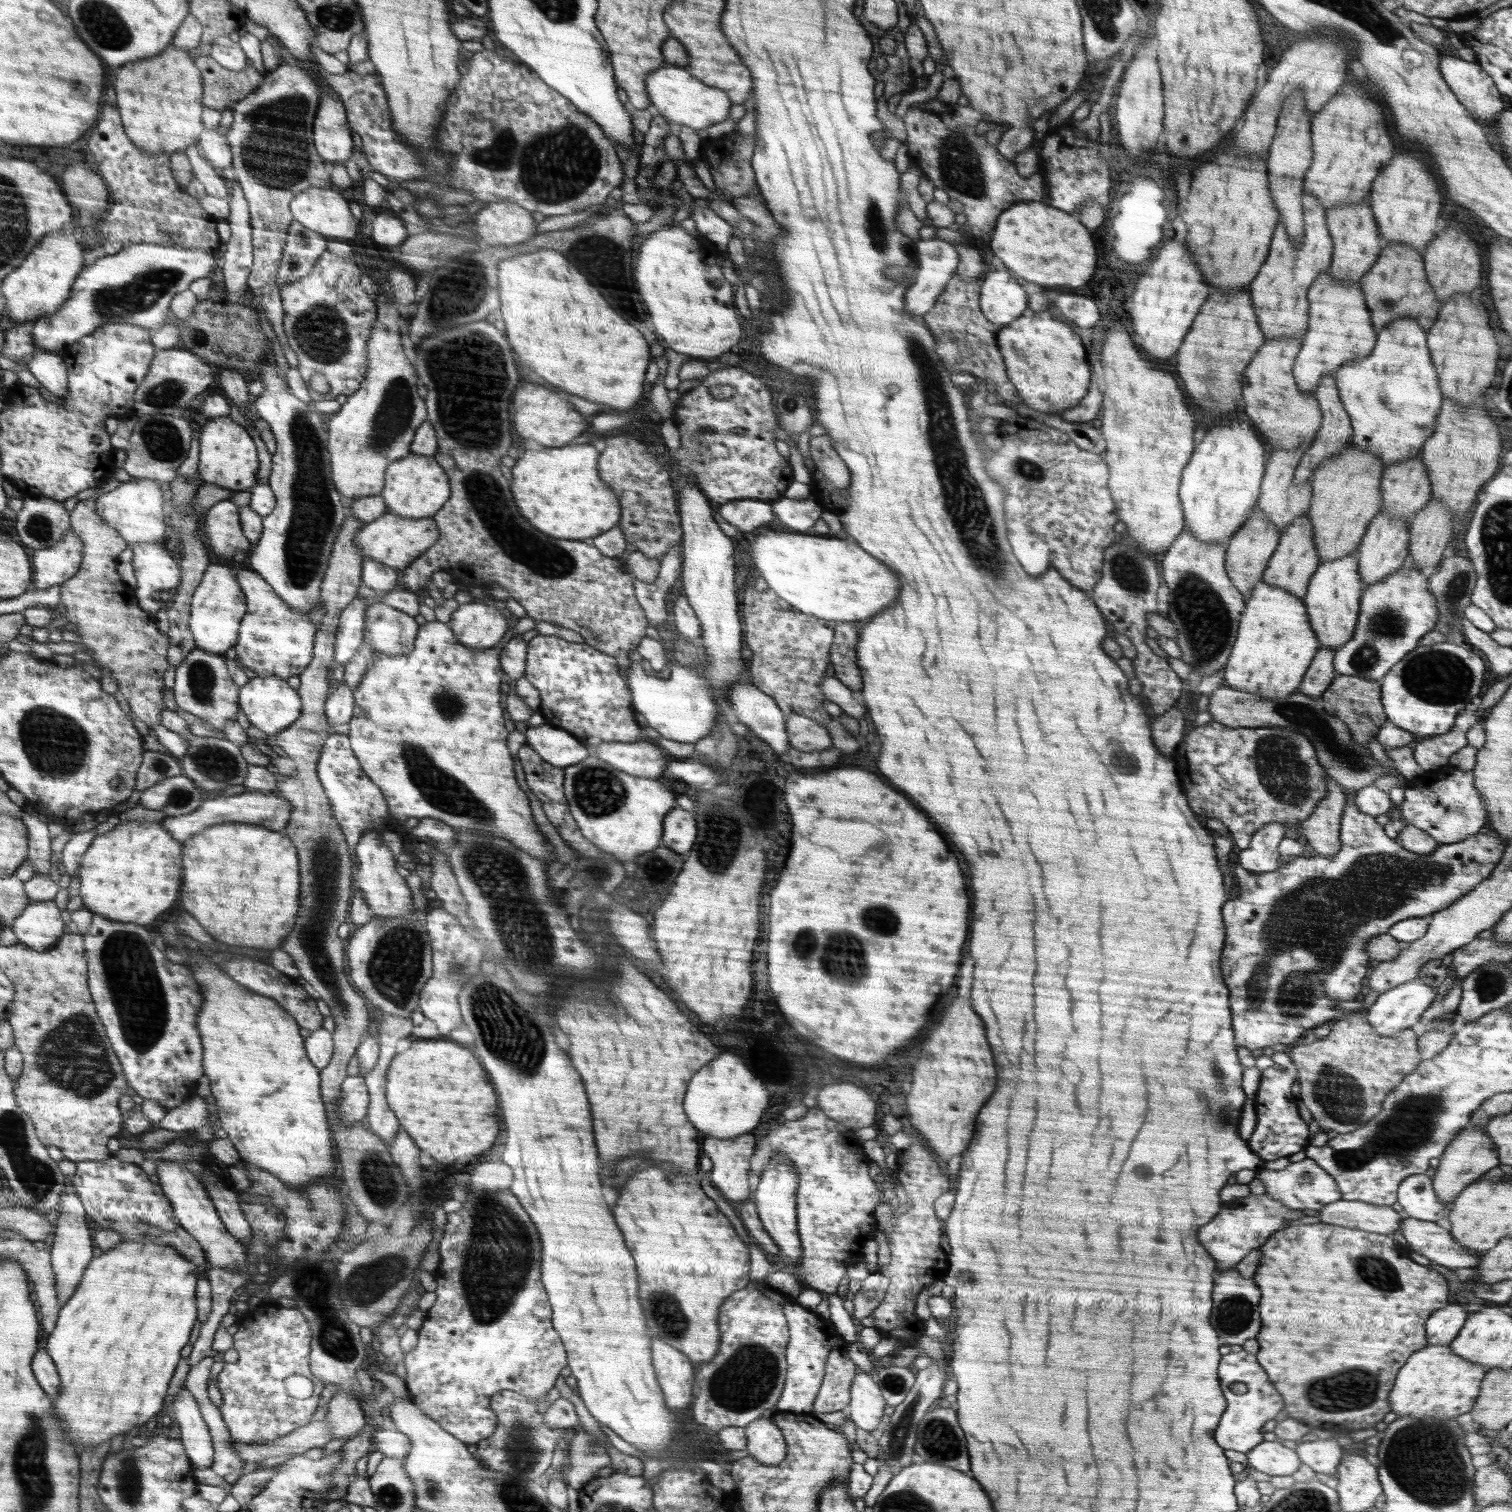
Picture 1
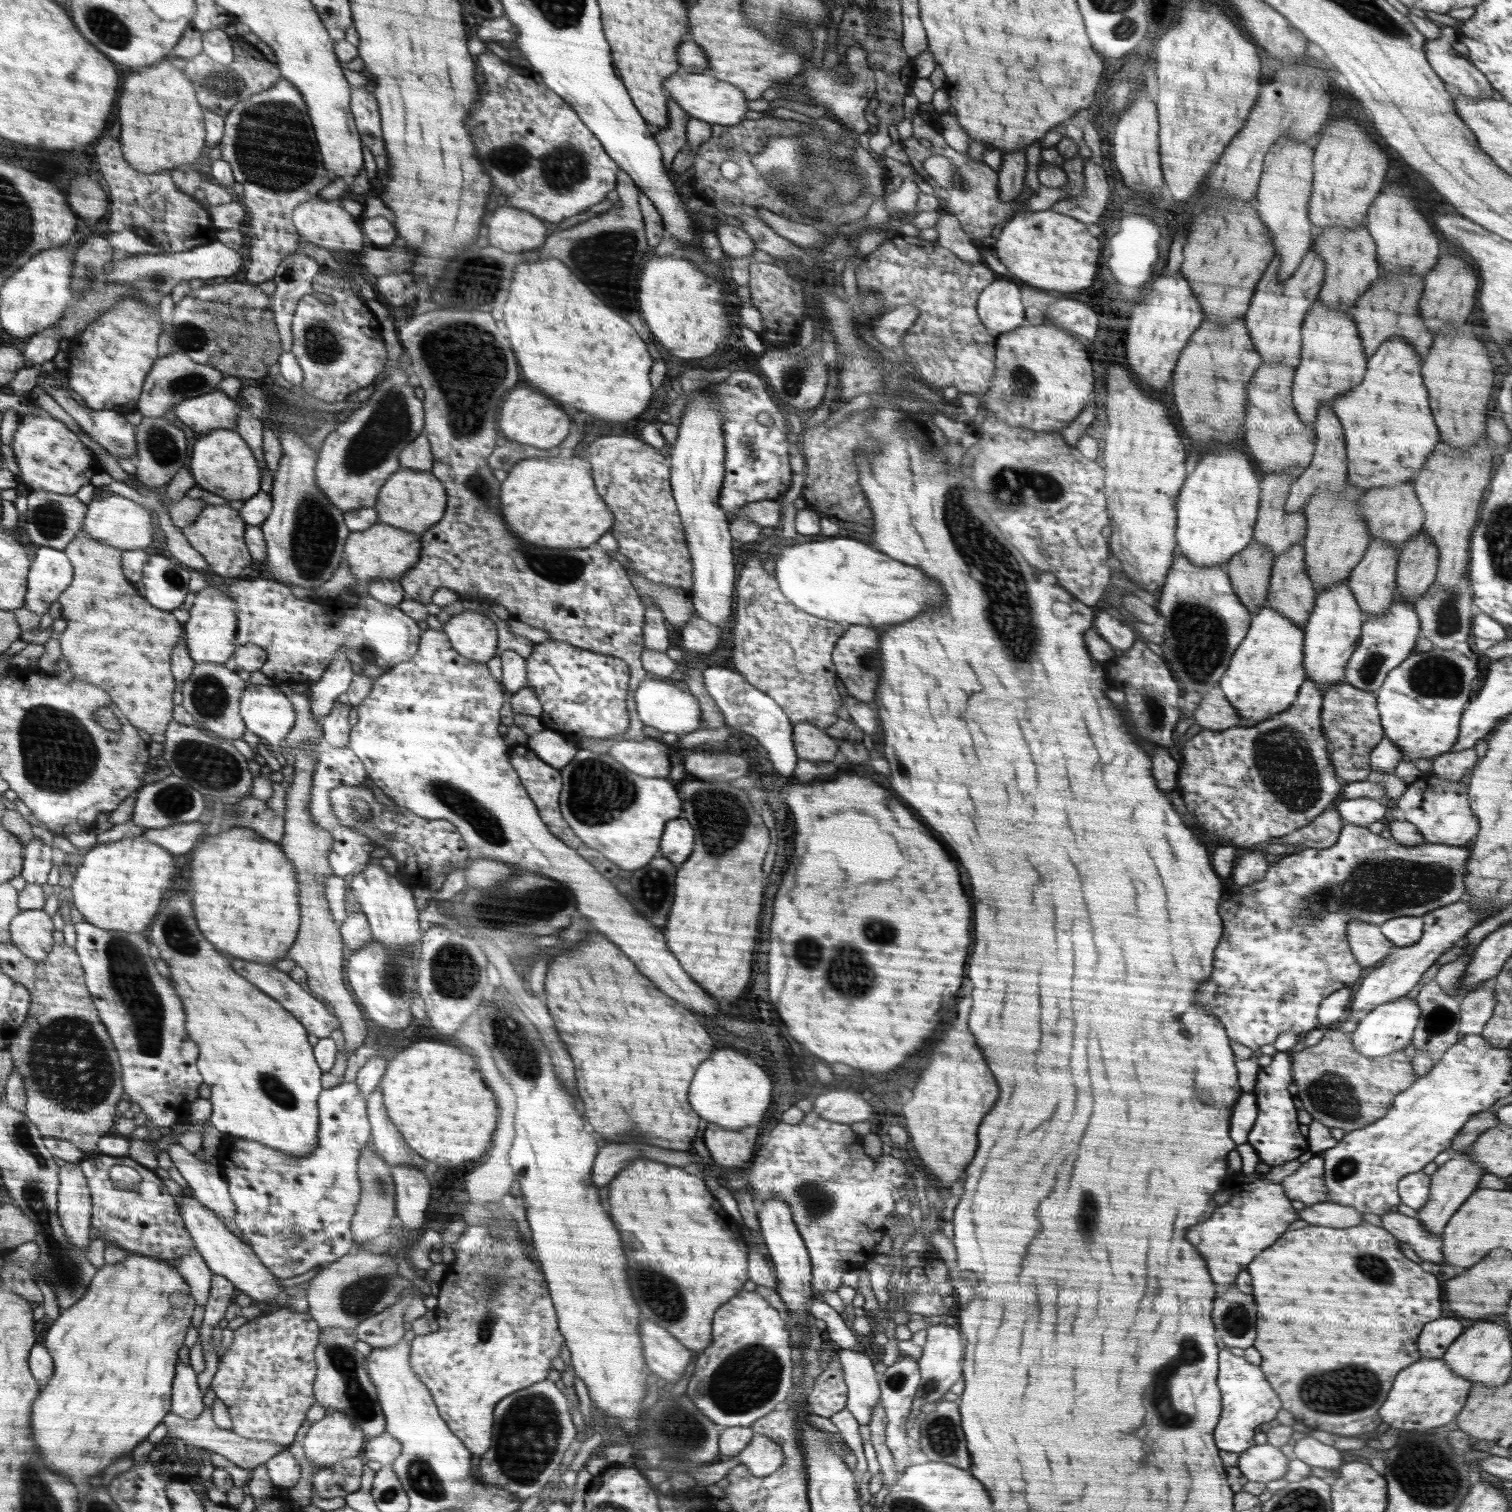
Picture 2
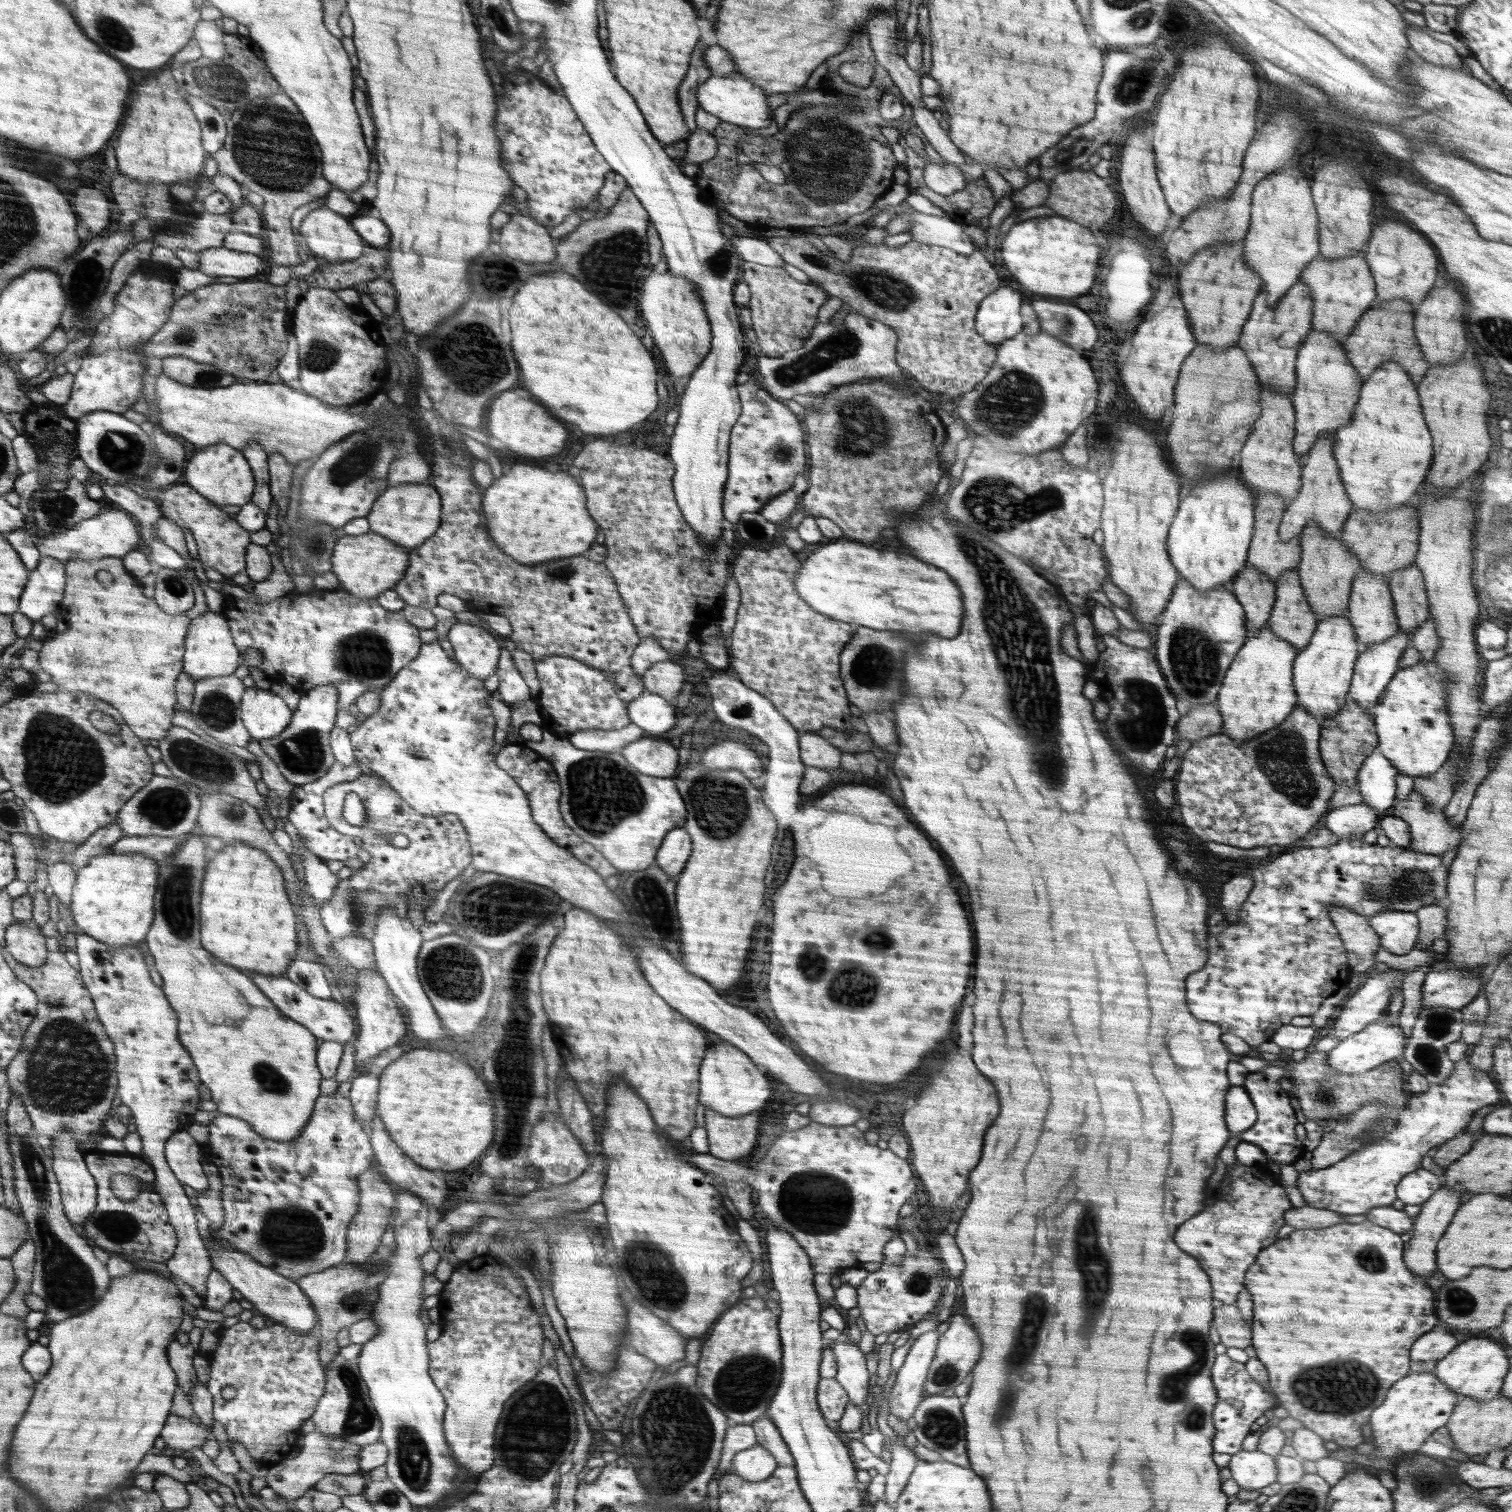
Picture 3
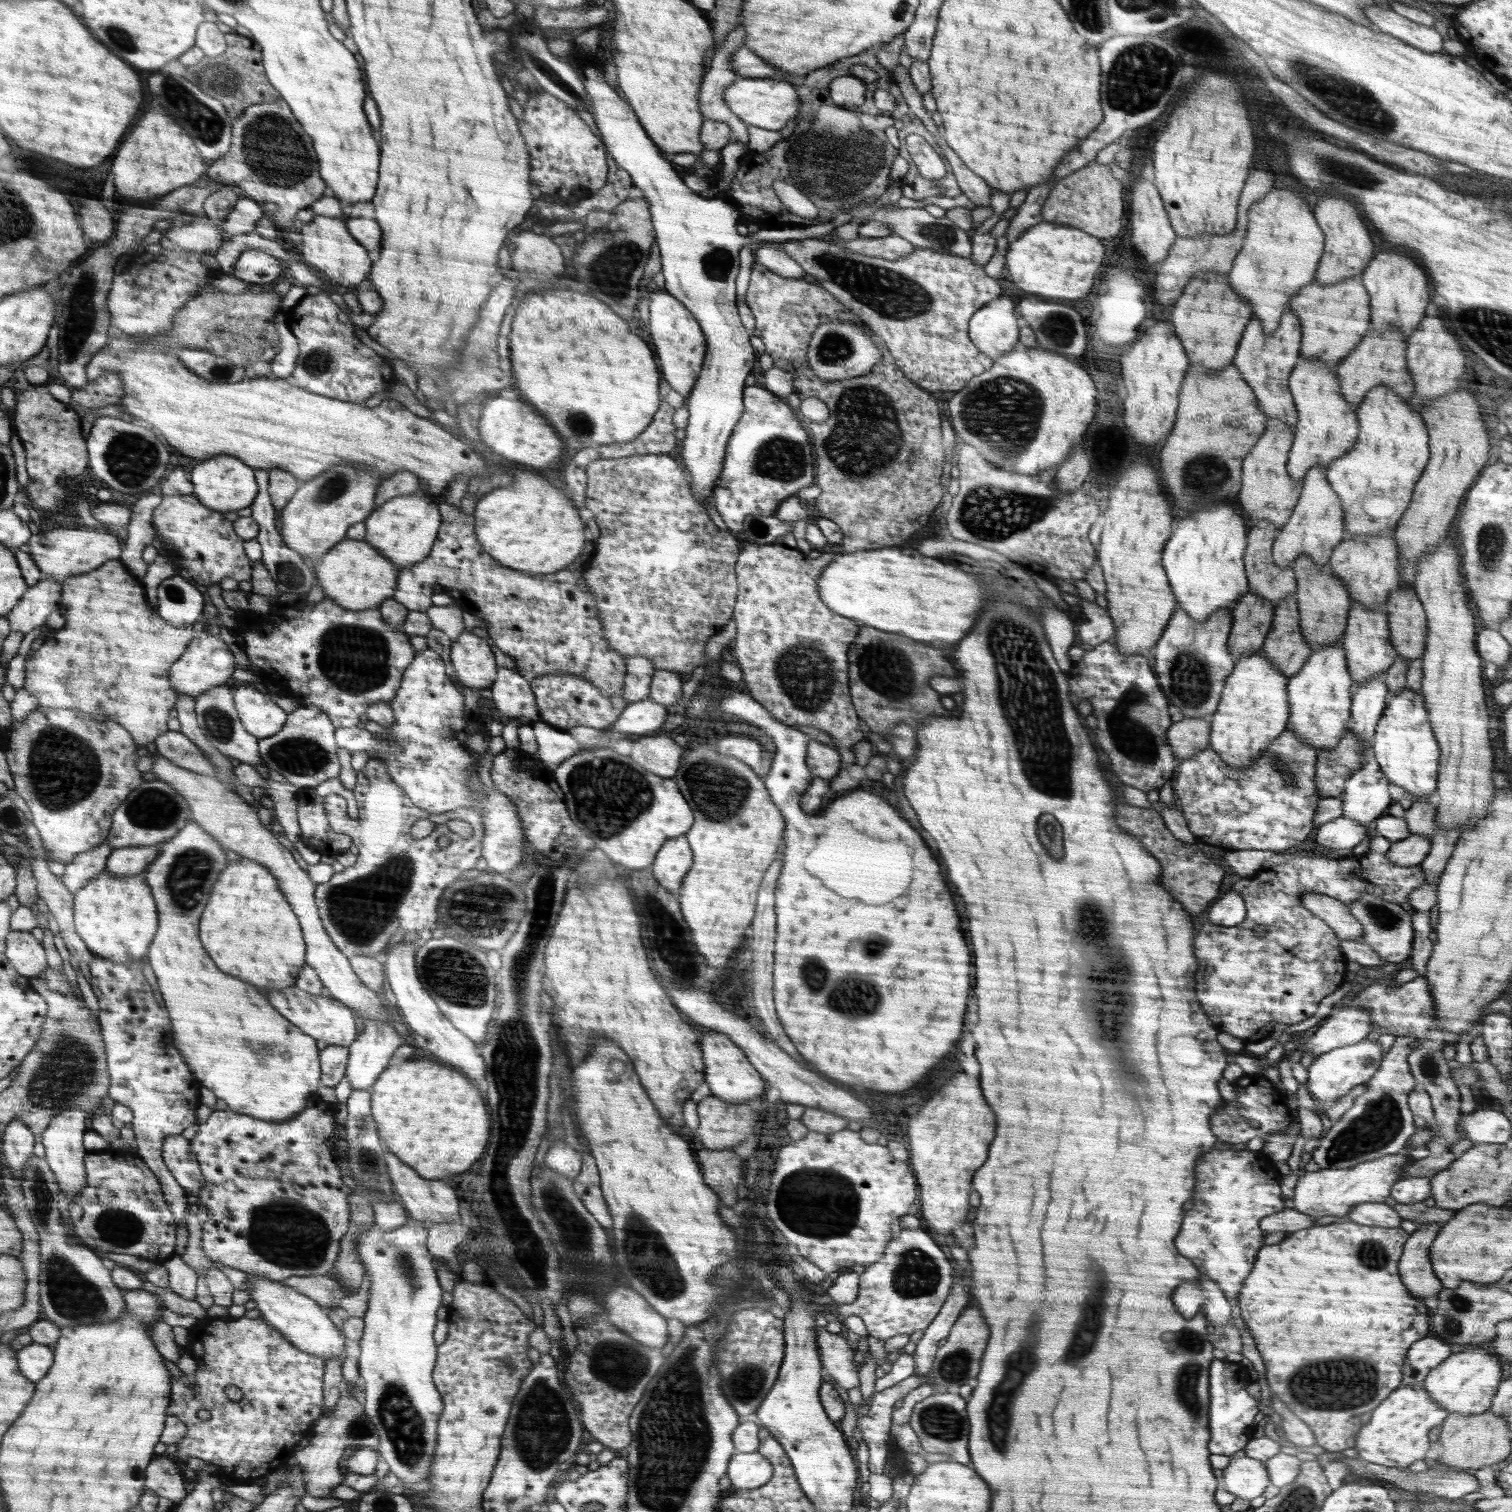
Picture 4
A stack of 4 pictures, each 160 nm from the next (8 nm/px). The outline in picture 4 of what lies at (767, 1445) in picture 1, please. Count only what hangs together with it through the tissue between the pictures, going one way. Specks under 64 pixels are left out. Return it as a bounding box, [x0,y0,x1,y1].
[728,1451,774,1488]

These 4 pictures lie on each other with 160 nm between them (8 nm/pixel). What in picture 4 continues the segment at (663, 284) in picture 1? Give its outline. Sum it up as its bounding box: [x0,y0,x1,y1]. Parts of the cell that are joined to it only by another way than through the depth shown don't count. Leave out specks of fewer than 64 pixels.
[644,287,707,398]

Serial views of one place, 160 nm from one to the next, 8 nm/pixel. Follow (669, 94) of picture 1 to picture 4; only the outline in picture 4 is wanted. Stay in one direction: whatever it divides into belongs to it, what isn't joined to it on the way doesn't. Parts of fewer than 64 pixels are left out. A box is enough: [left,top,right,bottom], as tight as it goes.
[724,78,801,130]

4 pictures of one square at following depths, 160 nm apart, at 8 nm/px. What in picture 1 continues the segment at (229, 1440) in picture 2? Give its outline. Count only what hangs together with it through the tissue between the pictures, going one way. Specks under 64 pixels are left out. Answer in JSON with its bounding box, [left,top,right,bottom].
[233,1421,331,1462]

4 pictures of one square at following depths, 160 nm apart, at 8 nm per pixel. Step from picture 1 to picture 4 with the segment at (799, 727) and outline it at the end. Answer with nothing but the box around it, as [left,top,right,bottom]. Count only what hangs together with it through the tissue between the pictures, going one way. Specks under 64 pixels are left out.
[806,740,841,780]

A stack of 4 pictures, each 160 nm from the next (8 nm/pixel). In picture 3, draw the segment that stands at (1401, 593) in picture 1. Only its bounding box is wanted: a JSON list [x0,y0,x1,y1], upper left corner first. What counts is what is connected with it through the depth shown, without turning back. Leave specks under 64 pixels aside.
[1347,630,1411,709]

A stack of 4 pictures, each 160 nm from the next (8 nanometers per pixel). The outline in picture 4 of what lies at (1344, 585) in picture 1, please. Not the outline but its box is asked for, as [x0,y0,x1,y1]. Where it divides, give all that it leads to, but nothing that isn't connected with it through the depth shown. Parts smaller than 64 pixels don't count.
[1287,641,1352,751]

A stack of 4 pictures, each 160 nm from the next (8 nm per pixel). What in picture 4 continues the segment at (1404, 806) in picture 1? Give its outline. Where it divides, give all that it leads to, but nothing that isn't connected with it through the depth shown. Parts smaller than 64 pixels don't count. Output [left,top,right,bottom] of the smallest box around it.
[1387,834,1432,866]

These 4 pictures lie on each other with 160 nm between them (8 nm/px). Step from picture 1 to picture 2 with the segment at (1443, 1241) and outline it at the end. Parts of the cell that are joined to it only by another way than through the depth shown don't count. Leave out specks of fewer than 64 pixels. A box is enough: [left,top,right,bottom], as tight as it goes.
[1380,1211,1444,1264]

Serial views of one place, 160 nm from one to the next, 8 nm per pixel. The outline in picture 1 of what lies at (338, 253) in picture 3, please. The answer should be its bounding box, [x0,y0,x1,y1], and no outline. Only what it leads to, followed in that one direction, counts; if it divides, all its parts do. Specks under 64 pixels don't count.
[291,188,358,240]

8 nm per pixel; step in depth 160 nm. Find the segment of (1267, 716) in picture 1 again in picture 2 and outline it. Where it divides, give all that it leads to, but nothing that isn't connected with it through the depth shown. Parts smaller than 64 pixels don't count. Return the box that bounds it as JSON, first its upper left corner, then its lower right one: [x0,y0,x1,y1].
[1193,686,1245,731]

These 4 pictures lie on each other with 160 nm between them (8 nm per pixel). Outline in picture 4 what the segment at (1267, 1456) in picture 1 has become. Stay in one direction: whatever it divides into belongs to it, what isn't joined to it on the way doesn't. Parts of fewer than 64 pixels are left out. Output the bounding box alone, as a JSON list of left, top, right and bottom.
[1219,1456,1271,1501]

